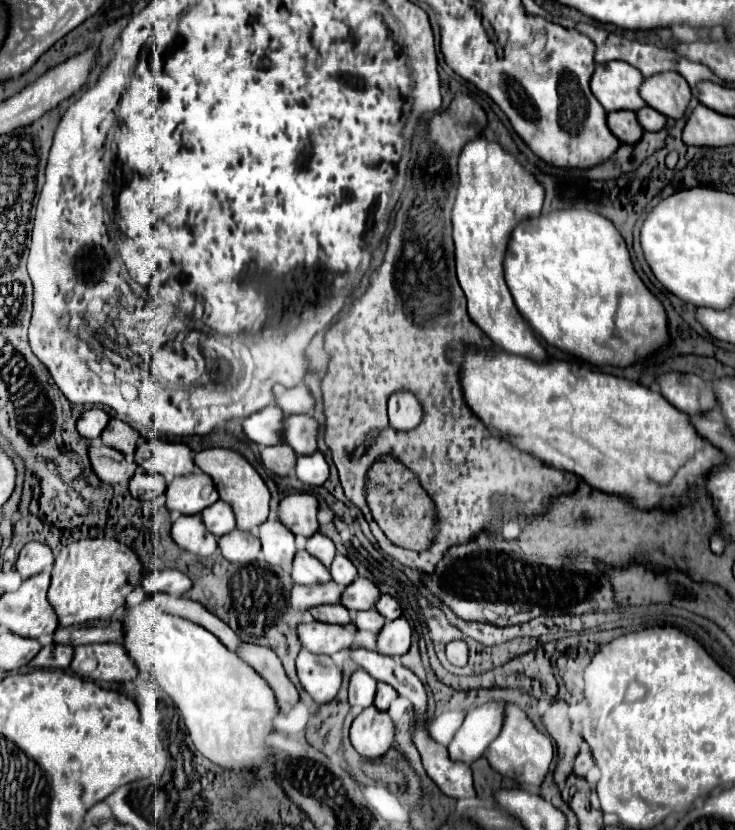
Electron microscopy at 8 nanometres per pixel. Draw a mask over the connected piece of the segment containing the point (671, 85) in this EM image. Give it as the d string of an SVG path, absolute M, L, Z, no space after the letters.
M660 72L644 78L640 84L640 96L660 114L668 118L682 118L692 98L692 90L678 72Z

